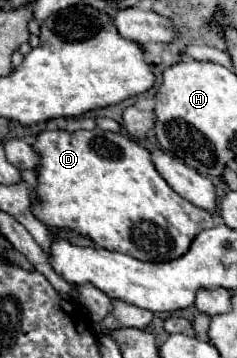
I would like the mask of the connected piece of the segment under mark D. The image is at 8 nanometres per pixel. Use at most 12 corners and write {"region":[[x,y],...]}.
{"region":[[47,129],[33,213],[139,261],[213,215],[123,133]]}

